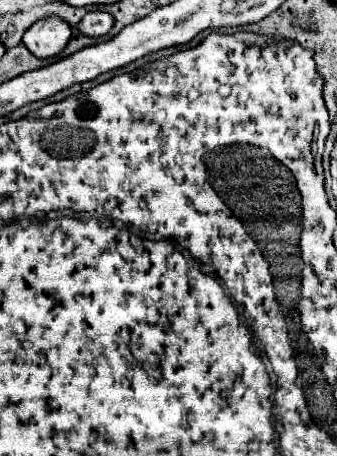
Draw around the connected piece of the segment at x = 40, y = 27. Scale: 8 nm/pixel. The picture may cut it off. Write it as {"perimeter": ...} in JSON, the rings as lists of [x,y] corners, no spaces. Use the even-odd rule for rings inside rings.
{"perimeter":[[[47,16],[45,20],[37,20],[23,36],[23,44],[37,56],[37,58],[49,58],[49,56],[57,56],[65,44],[71,38],[71,26],[67,26],[65,22],[61,22],[59,16]]]}

